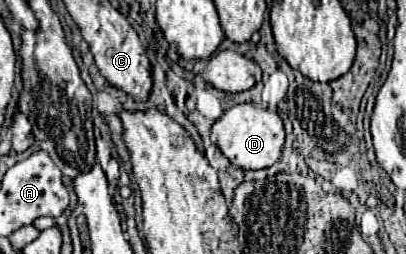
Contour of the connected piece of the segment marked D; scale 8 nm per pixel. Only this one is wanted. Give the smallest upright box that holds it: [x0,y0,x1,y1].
[211,104,285,170]

